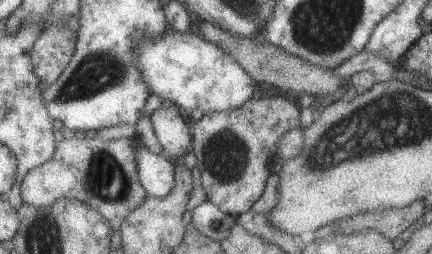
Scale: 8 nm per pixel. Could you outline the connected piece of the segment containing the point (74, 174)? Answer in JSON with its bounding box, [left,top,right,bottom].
[22,137,148,230]

